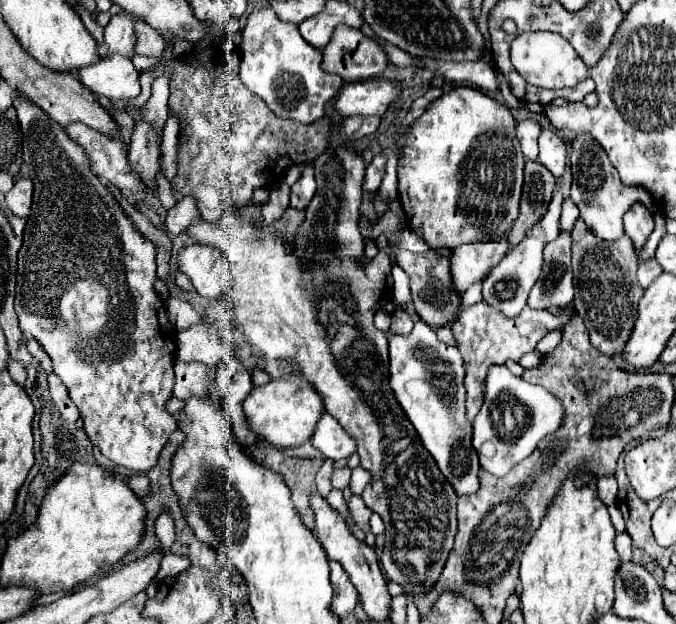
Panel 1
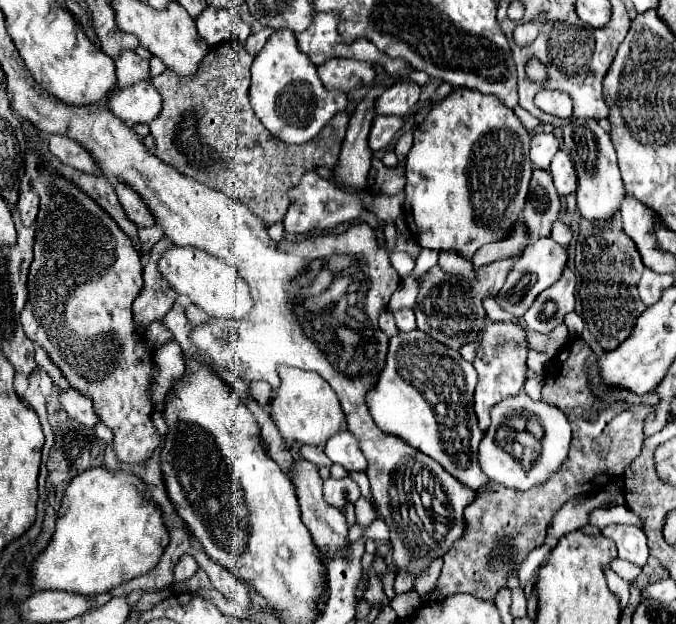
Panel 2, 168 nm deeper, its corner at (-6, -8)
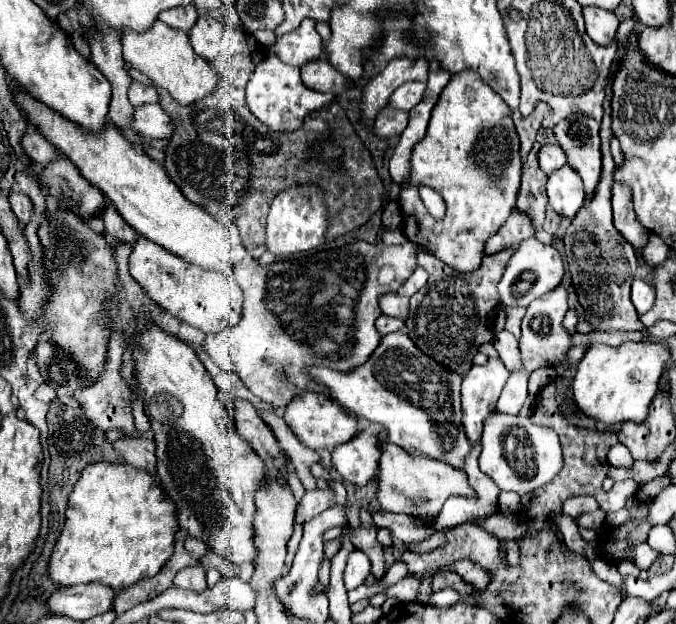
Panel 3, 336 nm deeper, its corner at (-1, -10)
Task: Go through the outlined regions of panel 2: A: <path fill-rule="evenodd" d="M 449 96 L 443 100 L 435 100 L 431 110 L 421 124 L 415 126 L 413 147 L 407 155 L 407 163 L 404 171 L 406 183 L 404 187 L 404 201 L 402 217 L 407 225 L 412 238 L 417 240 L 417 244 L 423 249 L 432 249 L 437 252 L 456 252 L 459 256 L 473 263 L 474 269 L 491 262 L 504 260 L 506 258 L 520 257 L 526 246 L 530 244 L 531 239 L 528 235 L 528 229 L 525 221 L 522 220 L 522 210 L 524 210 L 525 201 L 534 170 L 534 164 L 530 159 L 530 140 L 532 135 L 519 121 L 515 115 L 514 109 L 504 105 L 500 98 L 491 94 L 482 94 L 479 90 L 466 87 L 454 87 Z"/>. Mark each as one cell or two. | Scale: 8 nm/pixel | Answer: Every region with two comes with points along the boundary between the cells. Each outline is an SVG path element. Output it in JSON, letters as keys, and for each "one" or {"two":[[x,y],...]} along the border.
{"A":{"two":[[520,215],[505,237],[485,243],[472,256],[471,260]]}}

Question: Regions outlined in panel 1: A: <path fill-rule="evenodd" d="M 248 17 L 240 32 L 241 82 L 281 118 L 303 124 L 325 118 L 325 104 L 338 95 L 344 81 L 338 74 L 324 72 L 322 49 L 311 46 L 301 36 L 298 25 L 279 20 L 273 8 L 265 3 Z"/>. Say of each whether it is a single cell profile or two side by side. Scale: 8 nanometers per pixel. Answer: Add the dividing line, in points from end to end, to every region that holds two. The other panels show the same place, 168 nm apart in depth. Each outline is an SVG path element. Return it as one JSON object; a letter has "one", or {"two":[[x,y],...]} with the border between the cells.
{"A":"one"}

